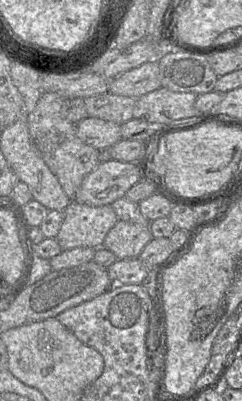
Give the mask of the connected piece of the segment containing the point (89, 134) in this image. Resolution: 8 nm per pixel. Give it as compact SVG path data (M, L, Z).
M87 117L76 124L78 138L97 150L110 149L122 139L120 125L97 117Z

